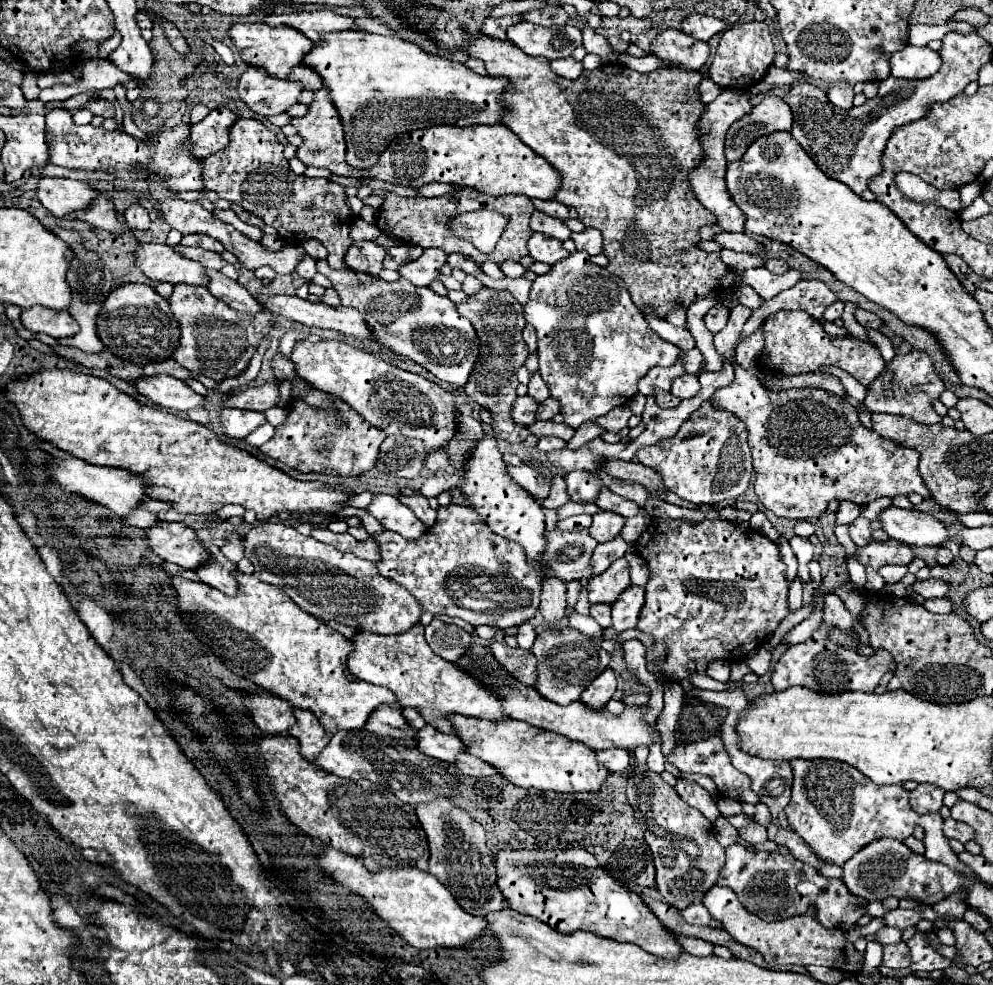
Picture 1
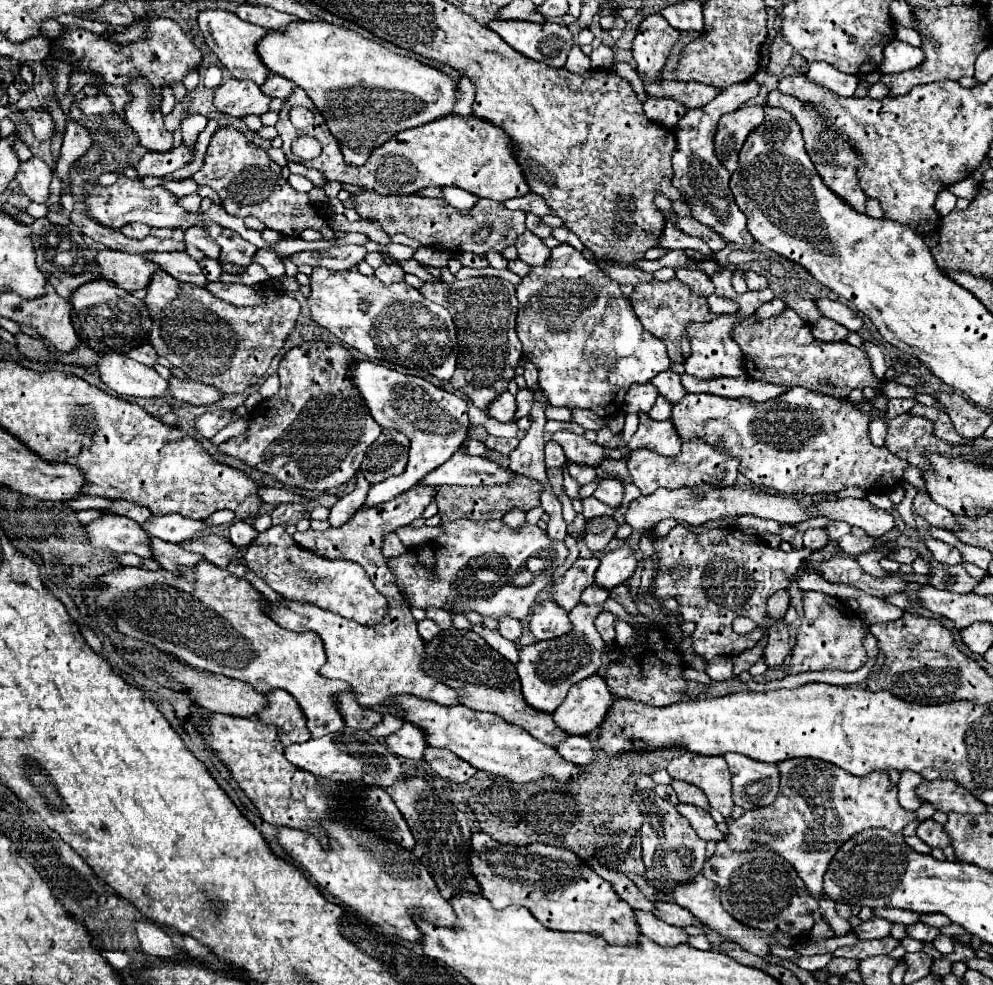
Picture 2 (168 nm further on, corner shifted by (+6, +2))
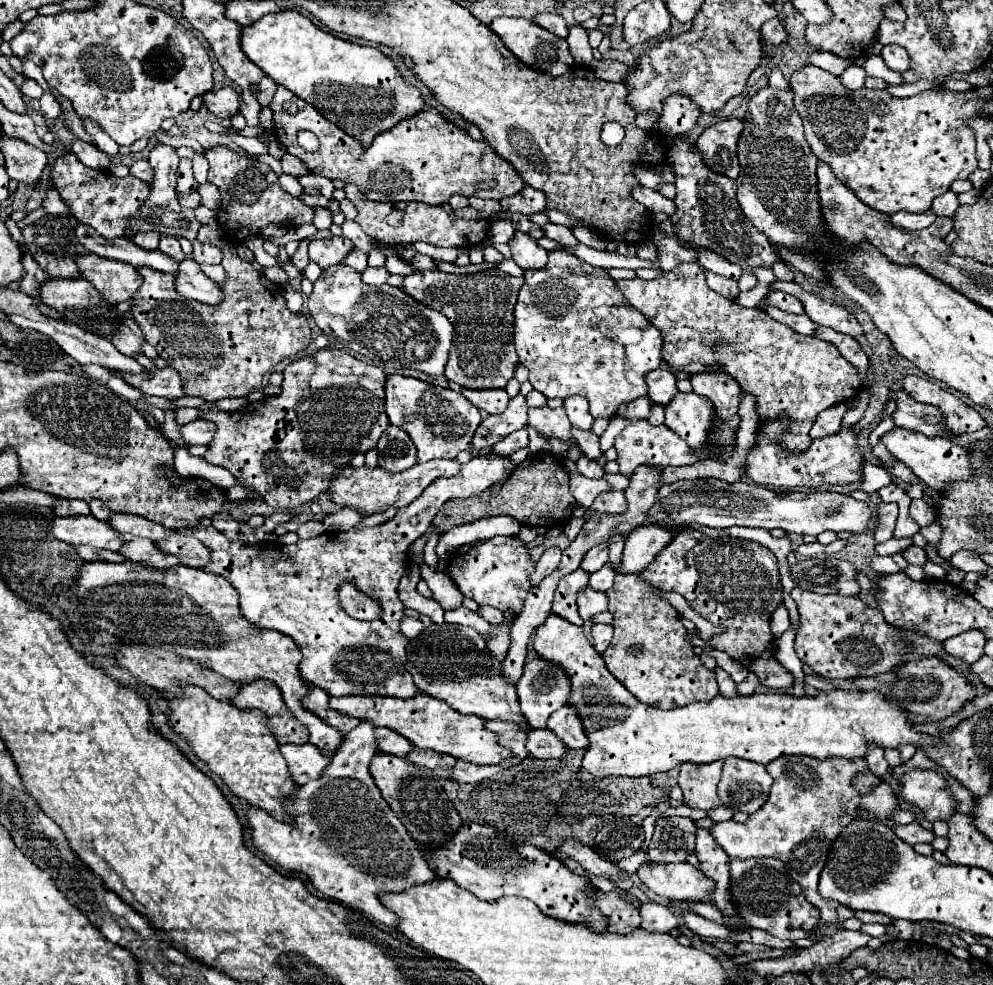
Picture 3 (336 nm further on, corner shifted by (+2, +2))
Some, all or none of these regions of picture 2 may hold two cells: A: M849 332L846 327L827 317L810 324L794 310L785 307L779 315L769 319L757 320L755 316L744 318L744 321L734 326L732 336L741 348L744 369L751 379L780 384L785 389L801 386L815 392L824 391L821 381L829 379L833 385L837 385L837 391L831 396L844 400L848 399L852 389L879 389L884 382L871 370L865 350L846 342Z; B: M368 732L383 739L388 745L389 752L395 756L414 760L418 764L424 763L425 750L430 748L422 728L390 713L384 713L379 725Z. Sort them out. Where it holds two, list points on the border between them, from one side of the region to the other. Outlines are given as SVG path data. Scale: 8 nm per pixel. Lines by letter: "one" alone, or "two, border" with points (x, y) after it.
A: two, border (810, 324), (810, 331), (816, 338), (845, 342)
B: two, border (408, 722), (395, 731), (383, 739)

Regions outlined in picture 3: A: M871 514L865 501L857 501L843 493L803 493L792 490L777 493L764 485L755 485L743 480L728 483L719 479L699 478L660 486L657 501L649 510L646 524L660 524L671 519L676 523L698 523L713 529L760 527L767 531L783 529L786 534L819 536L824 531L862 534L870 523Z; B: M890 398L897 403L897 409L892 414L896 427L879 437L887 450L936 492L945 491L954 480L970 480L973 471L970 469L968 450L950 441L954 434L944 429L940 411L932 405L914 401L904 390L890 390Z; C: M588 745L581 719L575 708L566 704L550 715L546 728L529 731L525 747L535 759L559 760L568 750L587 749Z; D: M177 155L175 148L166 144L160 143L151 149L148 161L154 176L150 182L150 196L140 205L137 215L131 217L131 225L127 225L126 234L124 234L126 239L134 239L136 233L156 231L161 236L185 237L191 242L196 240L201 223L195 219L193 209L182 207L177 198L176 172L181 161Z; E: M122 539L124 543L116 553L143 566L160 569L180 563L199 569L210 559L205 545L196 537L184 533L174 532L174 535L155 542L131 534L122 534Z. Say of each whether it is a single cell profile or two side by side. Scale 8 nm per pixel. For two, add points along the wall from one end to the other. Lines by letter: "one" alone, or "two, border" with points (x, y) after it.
A: one
B: two, border (896, 426), (916, 429), (929, 436), (944, 436), (949, 439)
C: two, border (545, 728), (550, 730), (568, 749)
D: one
E: two, border (155, 542), (164, 553), (173, 556), (179, 562)

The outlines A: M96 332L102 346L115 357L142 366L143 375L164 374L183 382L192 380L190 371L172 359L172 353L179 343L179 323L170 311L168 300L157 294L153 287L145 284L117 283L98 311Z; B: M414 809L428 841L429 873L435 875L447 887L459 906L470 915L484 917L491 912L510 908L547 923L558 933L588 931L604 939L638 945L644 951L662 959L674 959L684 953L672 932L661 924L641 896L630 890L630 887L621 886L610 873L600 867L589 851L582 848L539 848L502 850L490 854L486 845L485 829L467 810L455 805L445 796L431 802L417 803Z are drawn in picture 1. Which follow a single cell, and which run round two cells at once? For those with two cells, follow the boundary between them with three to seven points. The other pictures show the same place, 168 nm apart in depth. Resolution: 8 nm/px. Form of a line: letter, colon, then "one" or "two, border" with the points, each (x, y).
A: two, border (171, 358), (161, 359), (157, 362), (147, 362), (142, 366)
B: two, border (492, 854), (496, 886), (508, 907)

